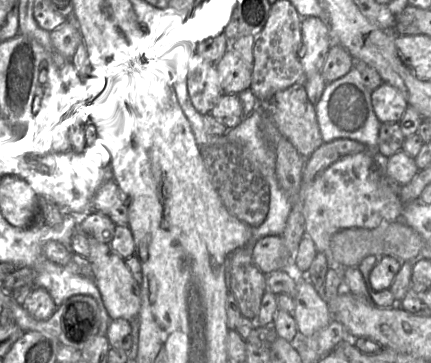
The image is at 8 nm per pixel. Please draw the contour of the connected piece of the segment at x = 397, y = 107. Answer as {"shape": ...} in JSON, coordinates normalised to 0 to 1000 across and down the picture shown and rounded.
{"shape":[[[891,223],[861,251],[861,281],[884,339],[923,339],[947,289],[933,256]]]}

